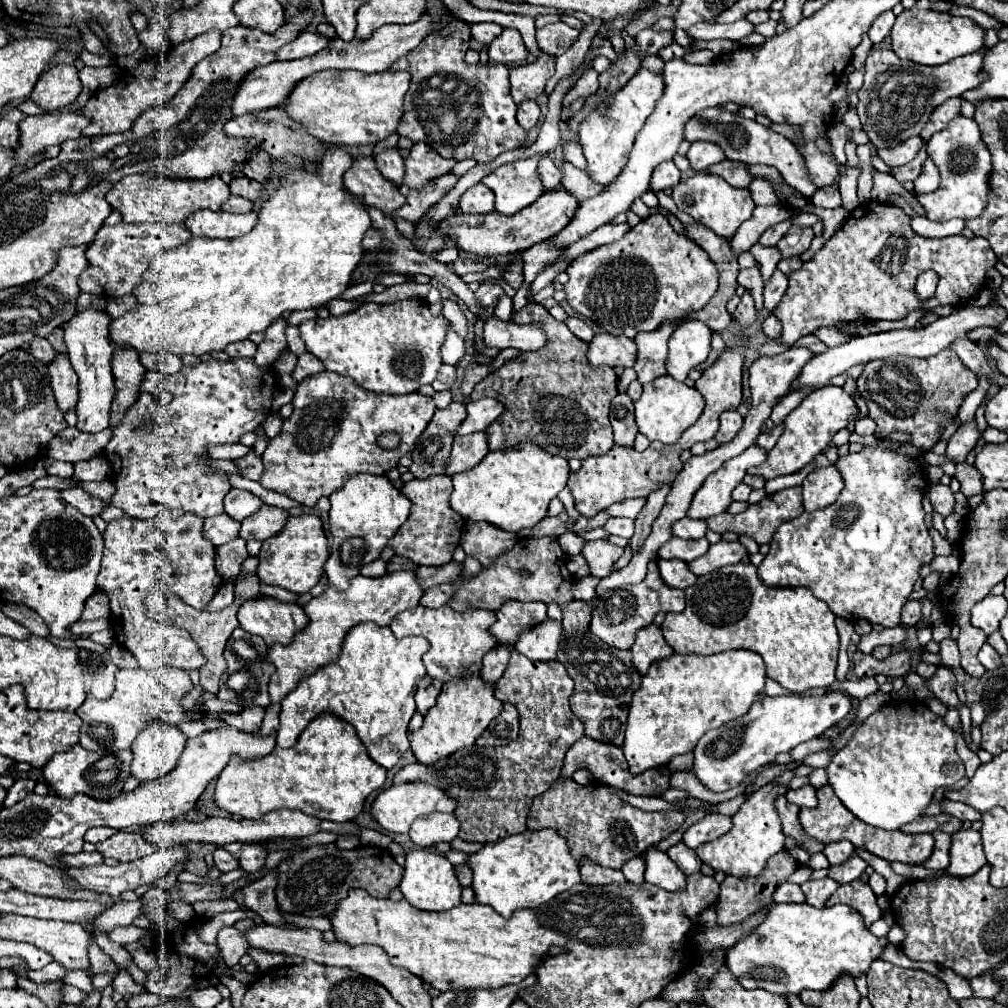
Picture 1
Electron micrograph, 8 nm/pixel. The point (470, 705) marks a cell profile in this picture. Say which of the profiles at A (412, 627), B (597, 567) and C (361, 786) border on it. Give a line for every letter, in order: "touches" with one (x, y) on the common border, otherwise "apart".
A: touches (462, 676)
B: apart
C: apart

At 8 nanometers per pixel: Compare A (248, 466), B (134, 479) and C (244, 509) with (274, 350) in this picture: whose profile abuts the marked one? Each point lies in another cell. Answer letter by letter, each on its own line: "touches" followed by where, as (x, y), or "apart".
A: apart
B: touches (259, 365)
C: apart

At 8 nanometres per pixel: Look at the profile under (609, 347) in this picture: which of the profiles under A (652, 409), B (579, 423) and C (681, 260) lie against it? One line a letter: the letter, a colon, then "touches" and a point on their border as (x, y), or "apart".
A: apart
B: touches (593, 367)
C: touches (618, 335)

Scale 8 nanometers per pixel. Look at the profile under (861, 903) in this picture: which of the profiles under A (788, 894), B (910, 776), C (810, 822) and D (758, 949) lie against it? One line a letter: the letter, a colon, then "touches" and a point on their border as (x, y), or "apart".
A: apart
B: apart
C: apart
D: touches (853, 908)

